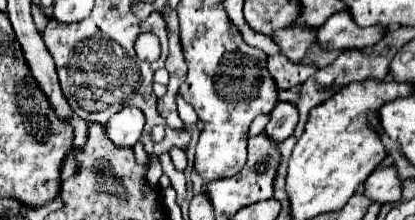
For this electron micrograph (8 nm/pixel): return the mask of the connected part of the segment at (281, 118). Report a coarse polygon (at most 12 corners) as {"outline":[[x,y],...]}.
{"outline":[[279,102],[265,128],[271,140],[283,142],[297,124],[297,108]]}

